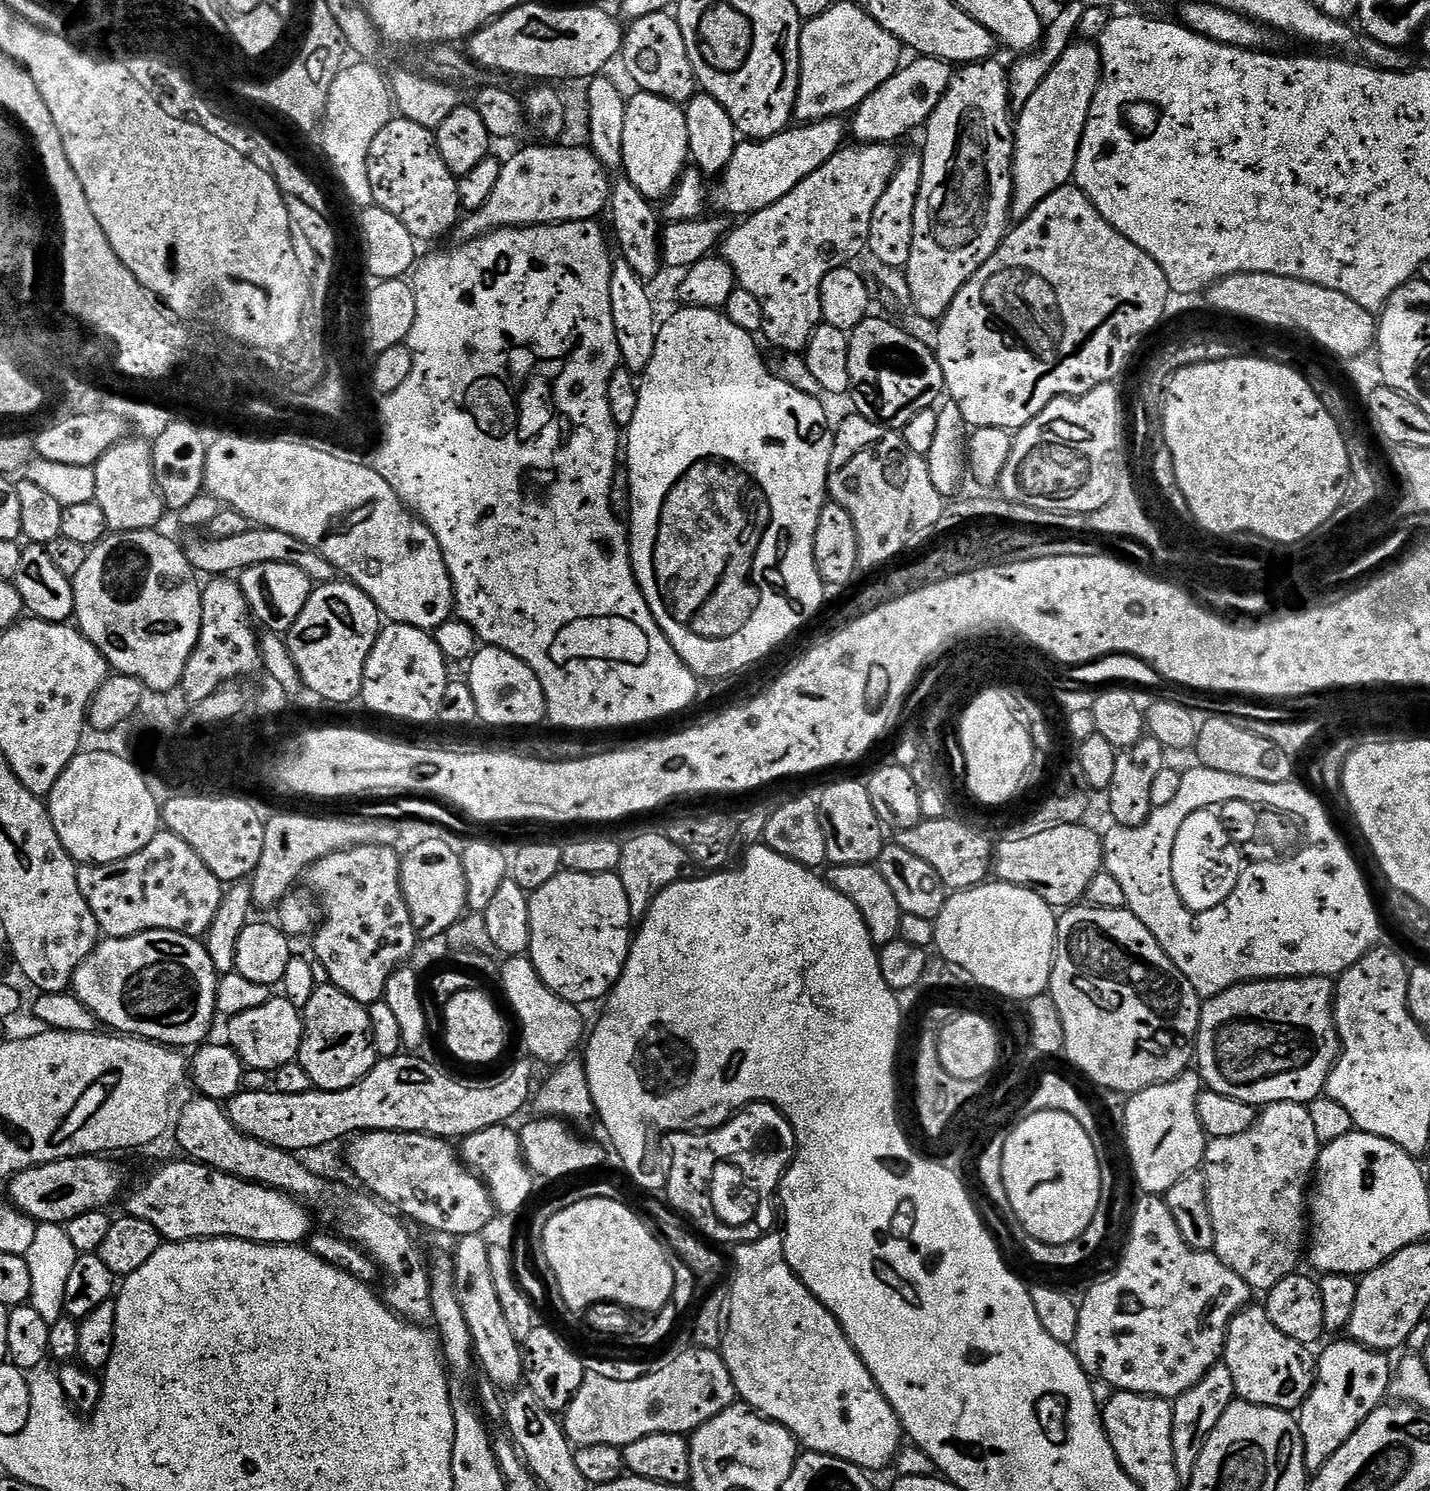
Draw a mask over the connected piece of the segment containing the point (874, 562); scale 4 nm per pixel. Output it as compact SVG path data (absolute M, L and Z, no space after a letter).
M859 414L851 415L841 422L840 428L838 424L838 427L835 429L836 441L832 447L830 466L828 467L828 496L831 503L842 506L842 510L846 510L846 514L850 514L850 518L854 518L854 528L858 534L858 562L860 563L860 568L866 570L866 568L876 568L879 564L885 563L884 565L887 565L889 562L892 562L887 562L887 560L892 560L895 556L902 555L907 548L912 548L915 544L922 543L935 530L936 523L943 518L946 500L934 488L934 481L930 478L927 459L914 454L914 450L910 450L910 446L906 446L903 435L897 429L888 428L884 424L875 424Z

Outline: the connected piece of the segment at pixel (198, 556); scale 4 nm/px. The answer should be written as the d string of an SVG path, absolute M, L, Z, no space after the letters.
M250 526L246 534L237 534L235 538L212 538L208 534L192 535L194 536L188 541L183 541L184 557L192 563L197 573L209 572L207 575L212 578L239 574L245 572L250 566L262 566L262 562L286 562L290 566L298 566L298 570L305 572L317 585L331 584L338 576L336 567L326 562L326 558L322 558L318 550L306 546L306 542L293 538L291 534L282 534L282 530Z

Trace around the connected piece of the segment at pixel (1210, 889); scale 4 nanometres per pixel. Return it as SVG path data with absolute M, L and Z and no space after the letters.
M1213 809L1195 811L1186 818L1178 830L1171 869L1174 872L1175 889L1192 912L1213 909L1233 893L1238 878L1244 874L1241 852L1243 852L1241 847L1226 832L1221 815L1217 811Z

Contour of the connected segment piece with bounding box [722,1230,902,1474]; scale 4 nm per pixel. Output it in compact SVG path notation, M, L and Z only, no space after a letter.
M773 1230L755 1238L757 1240L735 1245L736 1272L730 1276L736 1284L736 1300L732 1300L730 1314L726 1317L728 1333L724 1336L722 1355L737 1397L768 1420L786 1426L801 1449L845 1460L869 1474L876 1474L887 1464L889 1467L902 1447L898 1414L874 1382L834 1314L788 1265L783 1235Z

